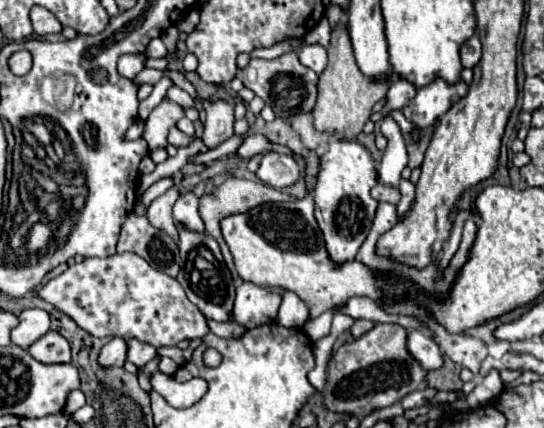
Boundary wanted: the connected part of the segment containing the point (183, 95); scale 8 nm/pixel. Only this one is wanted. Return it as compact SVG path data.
M173 86L173 88L167 92L167 98L169 98L171 102L179 104L181 108L193 108L193 106L195 106L195 100L193 100L185 90L181 90L181 88L177 88L177 86Z

